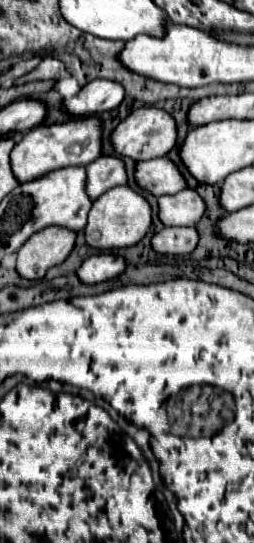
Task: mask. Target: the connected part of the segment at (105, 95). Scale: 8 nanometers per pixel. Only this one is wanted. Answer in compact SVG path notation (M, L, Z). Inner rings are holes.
M94 80L82 86L82 90L64 102L64 108L74 116L92 116L106 110L114 110L124 98L120 82Z

